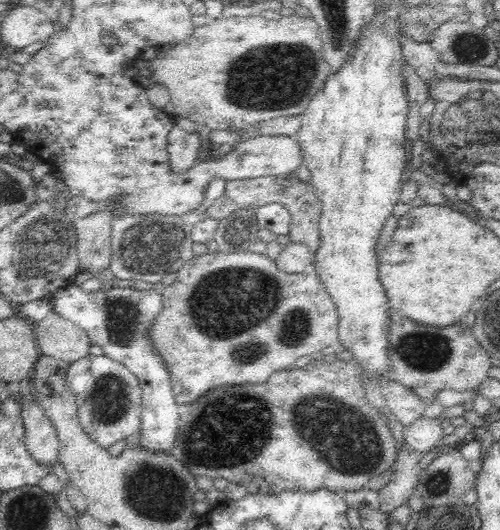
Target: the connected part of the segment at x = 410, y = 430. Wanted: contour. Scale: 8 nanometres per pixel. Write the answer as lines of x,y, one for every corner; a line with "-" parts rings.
420,416
404,431
405,443
420,454
432,451
444,437
445,429
436,418

